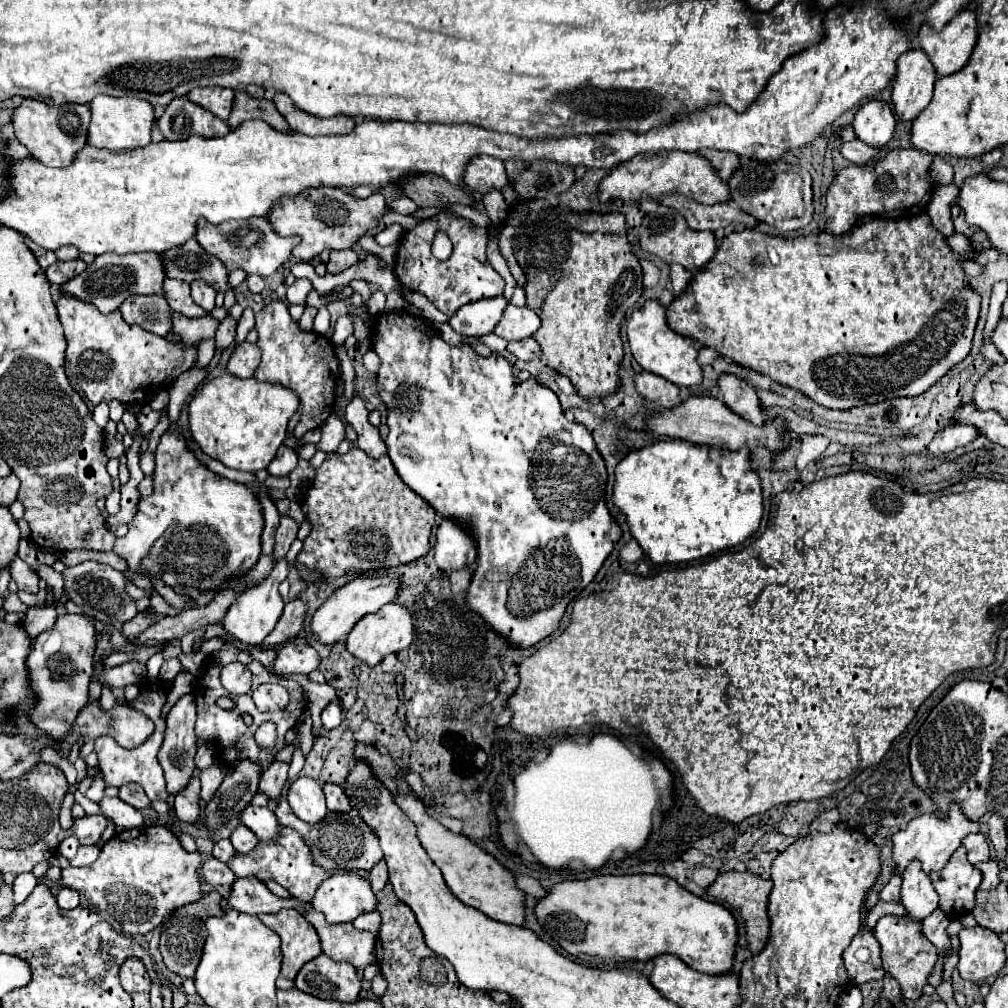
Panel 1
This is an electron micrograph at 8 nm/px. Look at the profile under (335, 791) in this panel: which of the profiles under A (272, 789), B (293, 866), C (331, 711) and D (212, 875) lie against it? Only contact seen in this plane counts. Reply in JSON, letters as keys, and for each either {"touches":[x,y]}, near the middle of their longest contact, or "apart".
{"A":"apart","B":"apart","C":"apart","D":"apart"}

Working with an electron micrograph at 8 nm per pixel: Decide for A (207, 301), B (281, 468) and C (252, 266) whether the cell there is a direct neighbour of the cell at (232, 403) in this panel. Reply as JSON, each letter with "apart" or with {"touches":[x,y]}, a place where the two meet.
{"A":"apart","B":{"touches":[275,456]},"C":"apart"}

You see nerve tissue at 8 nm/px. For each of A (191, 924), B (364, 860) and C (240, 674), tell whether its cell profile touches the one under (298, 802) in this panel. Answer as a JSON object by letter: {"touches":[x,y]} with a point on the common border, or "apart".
{"A":"apart","B":{"touches":[299,817]},"C":"apart"}

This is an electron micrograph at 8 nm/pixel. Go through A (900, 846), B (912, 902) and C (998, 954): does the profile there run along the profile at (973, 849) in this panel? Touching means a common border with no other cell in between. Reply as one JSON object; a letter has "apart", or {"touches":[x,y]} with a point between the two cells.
{"A":{"touches":[967,835]},"B":"apart","C":"apart"}

